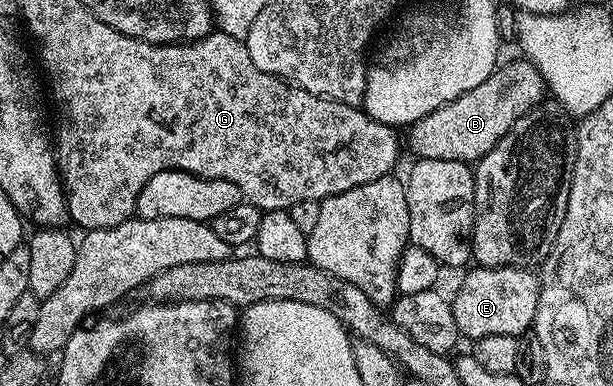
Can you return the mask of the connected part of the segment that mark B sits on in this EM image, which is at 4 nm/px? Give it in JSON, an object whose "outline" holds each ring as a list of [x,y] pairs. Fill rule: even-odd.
{"outline":[[[518,57],[514,63],[504,63],[491,72],[483,85],[475,85],[475,89],[463,93],[463,97],[411,124],[407,131],[408,150],[410,147],[417,159],[459,161],[470,165],[491,153],[491,149],[509,132],[511,125],[515,125],[519,117],[526,115],[547,95],[545,78],[535,64],[524,57]]]}

